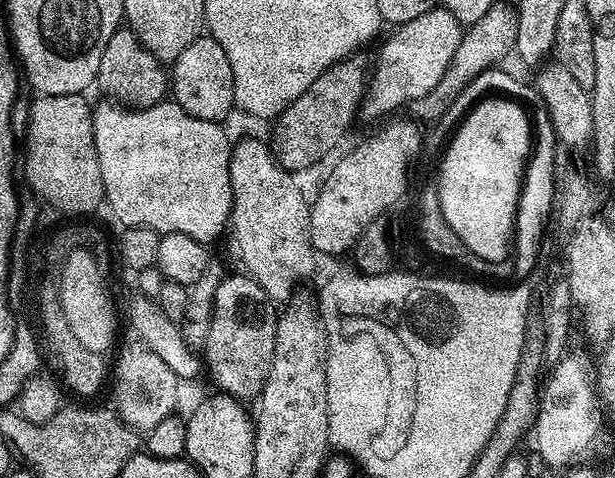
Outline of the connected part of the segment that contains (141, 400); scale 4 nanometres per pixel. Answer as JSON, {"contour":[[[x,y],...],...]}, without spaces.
{"contour":[[[140,342],[132,343],[120,352],[115,370],[111,372],[114,405],[117,414],[128,427],[136,432],[146,432],[176,411],[181,384],[163,358]]]}

